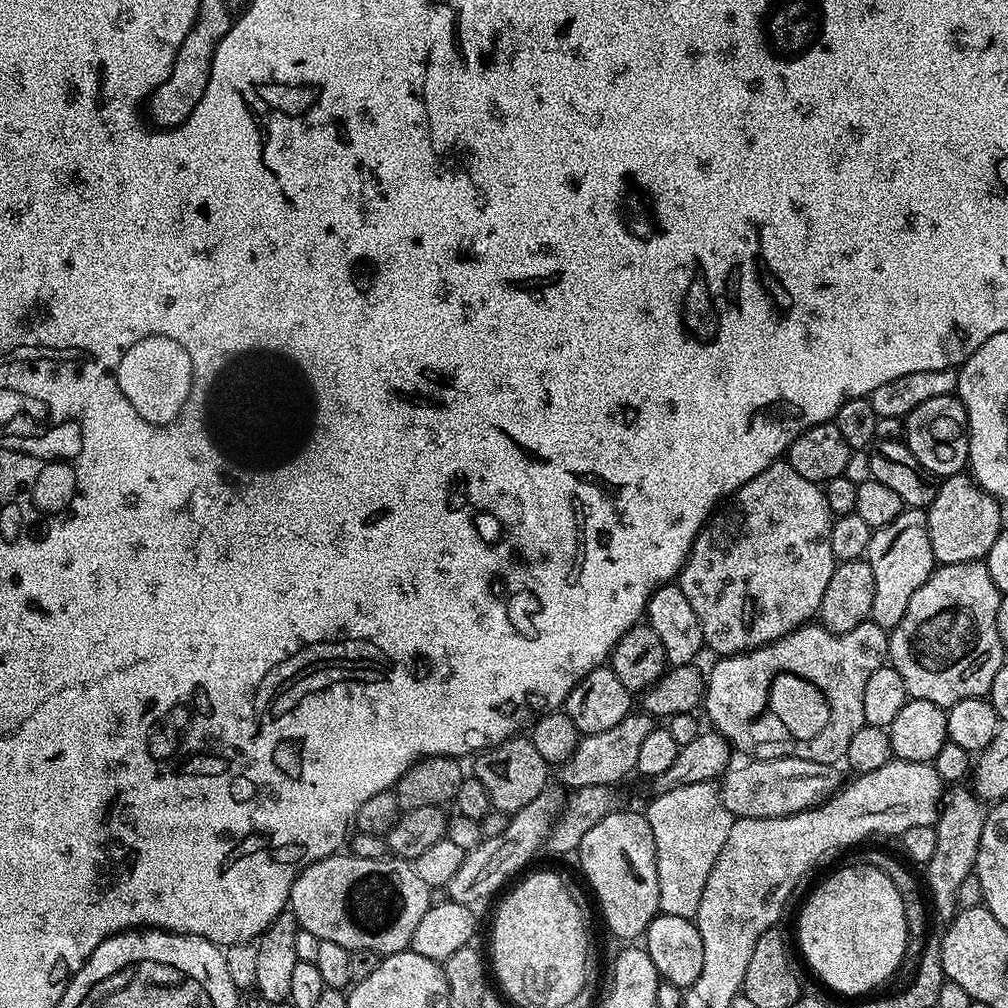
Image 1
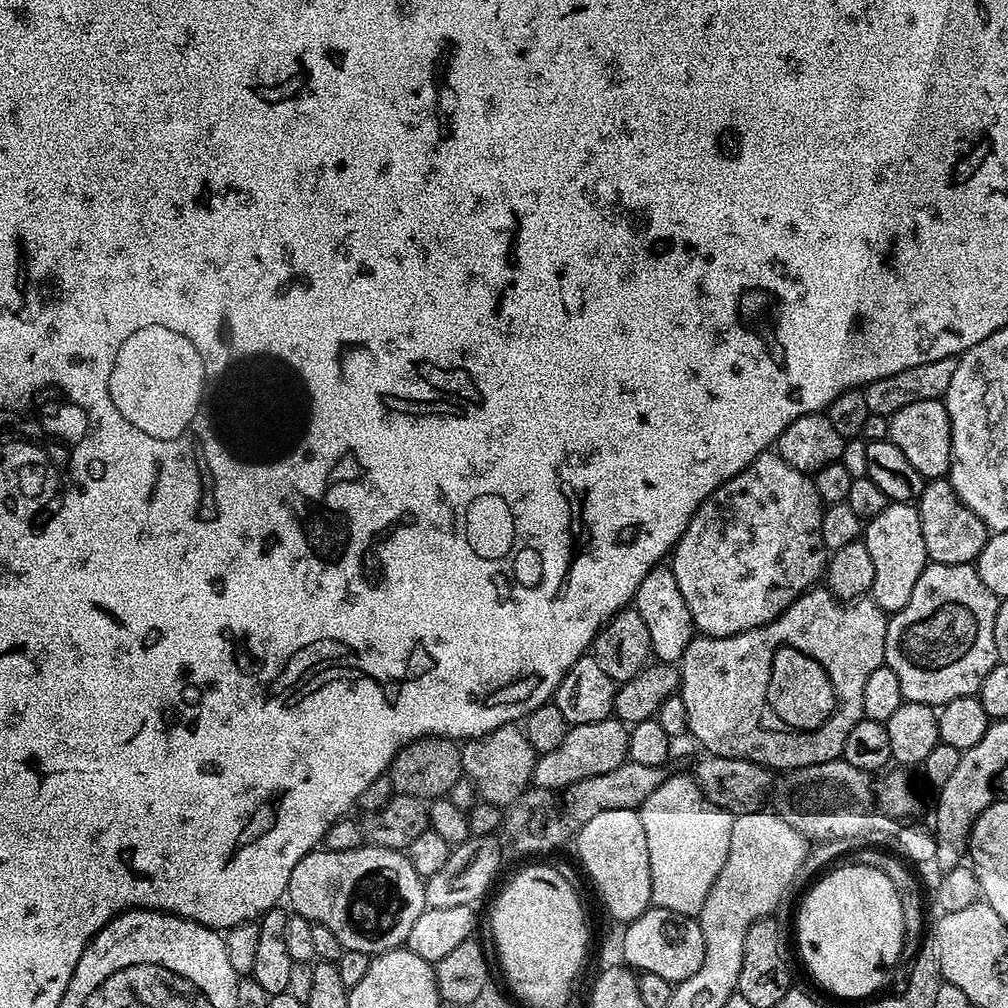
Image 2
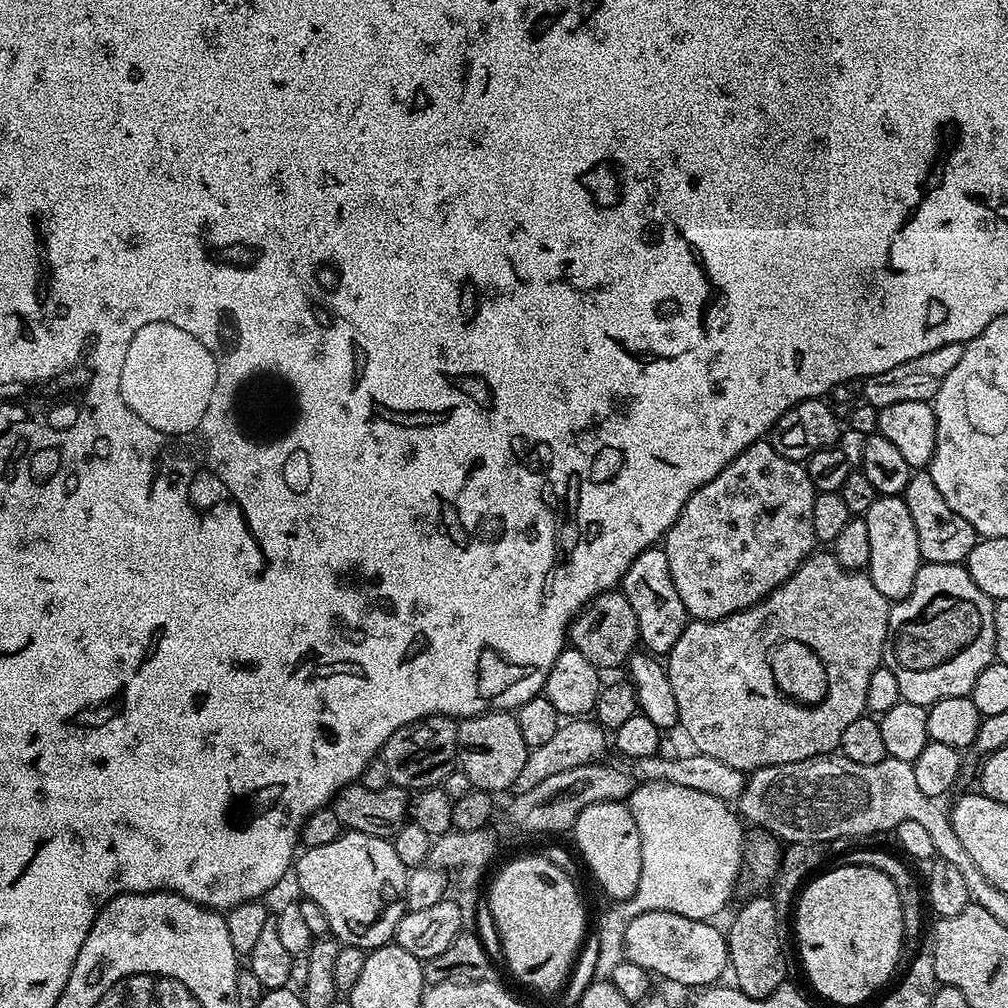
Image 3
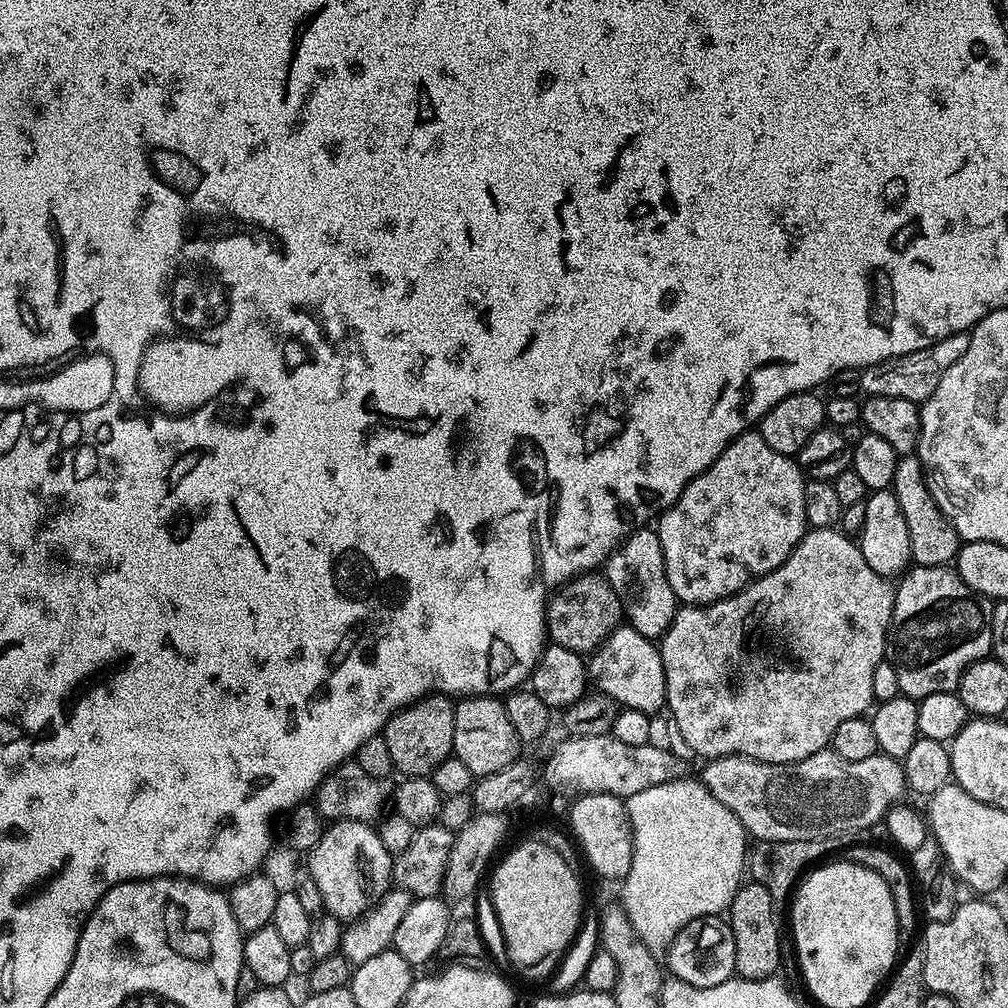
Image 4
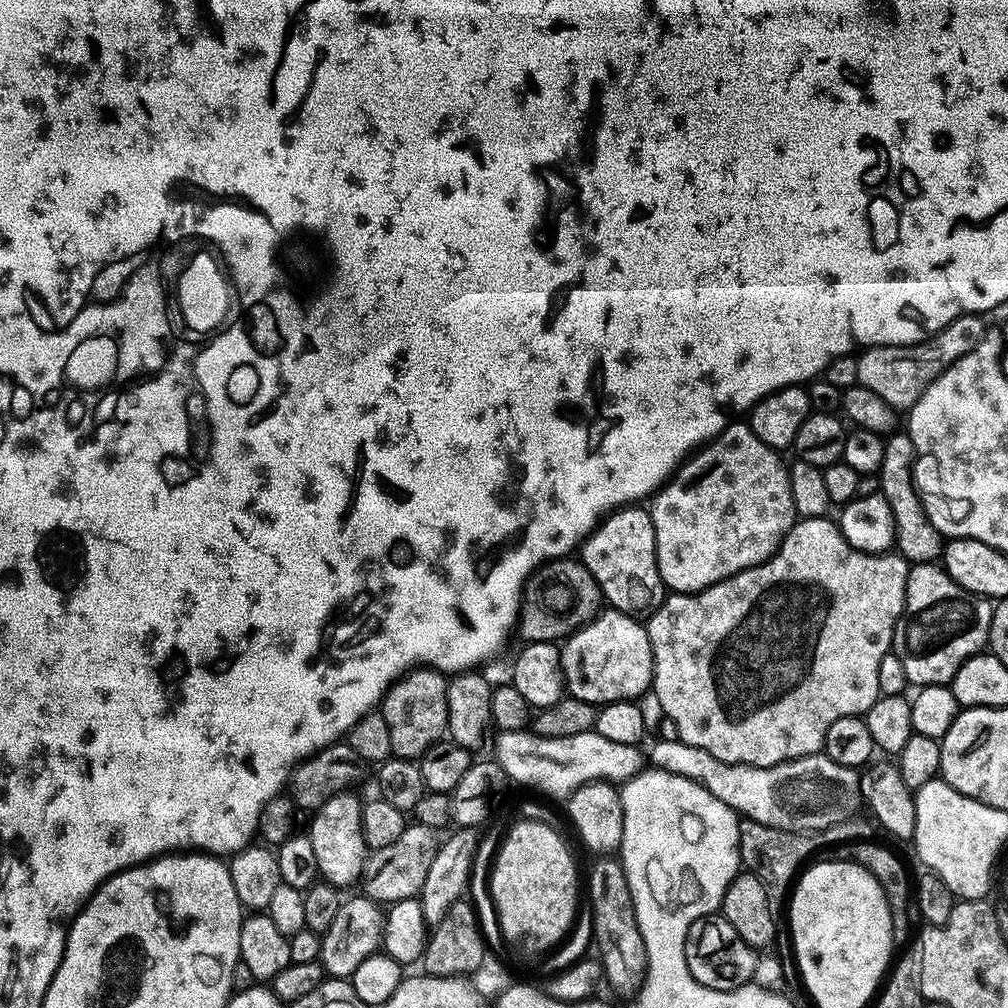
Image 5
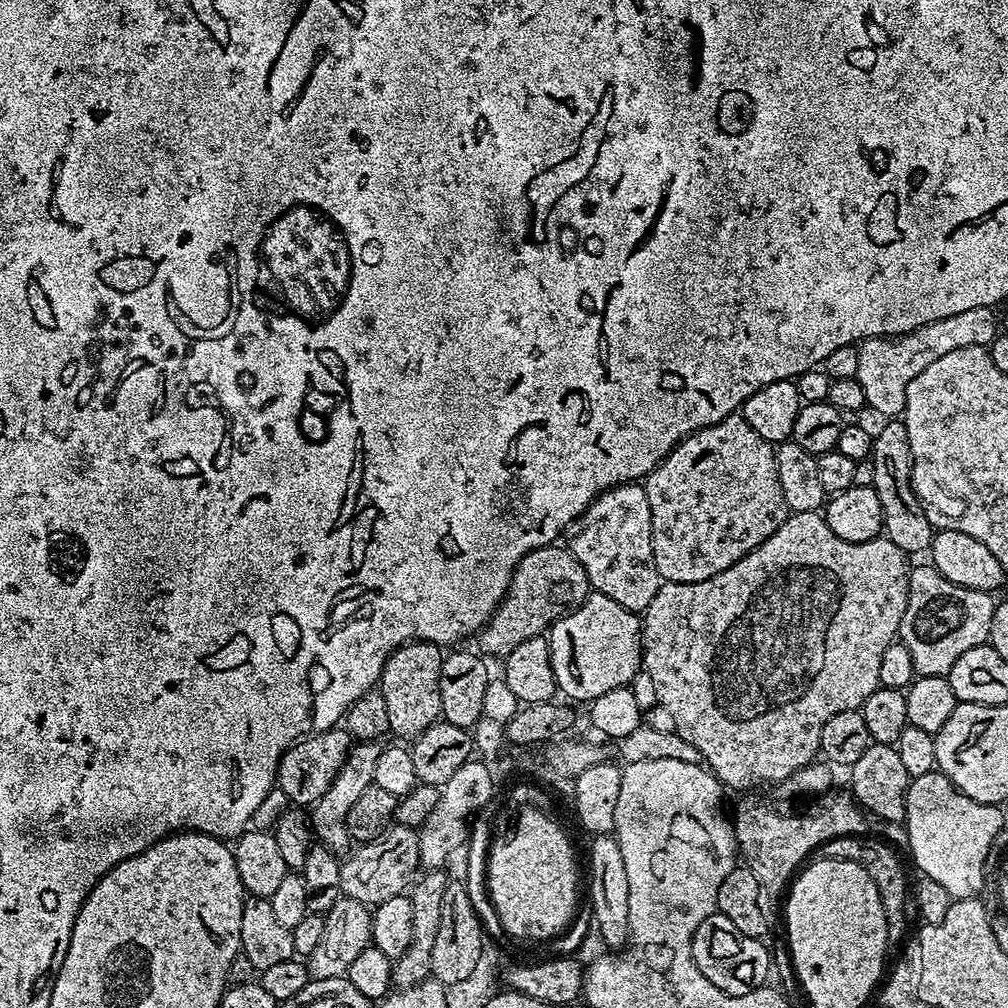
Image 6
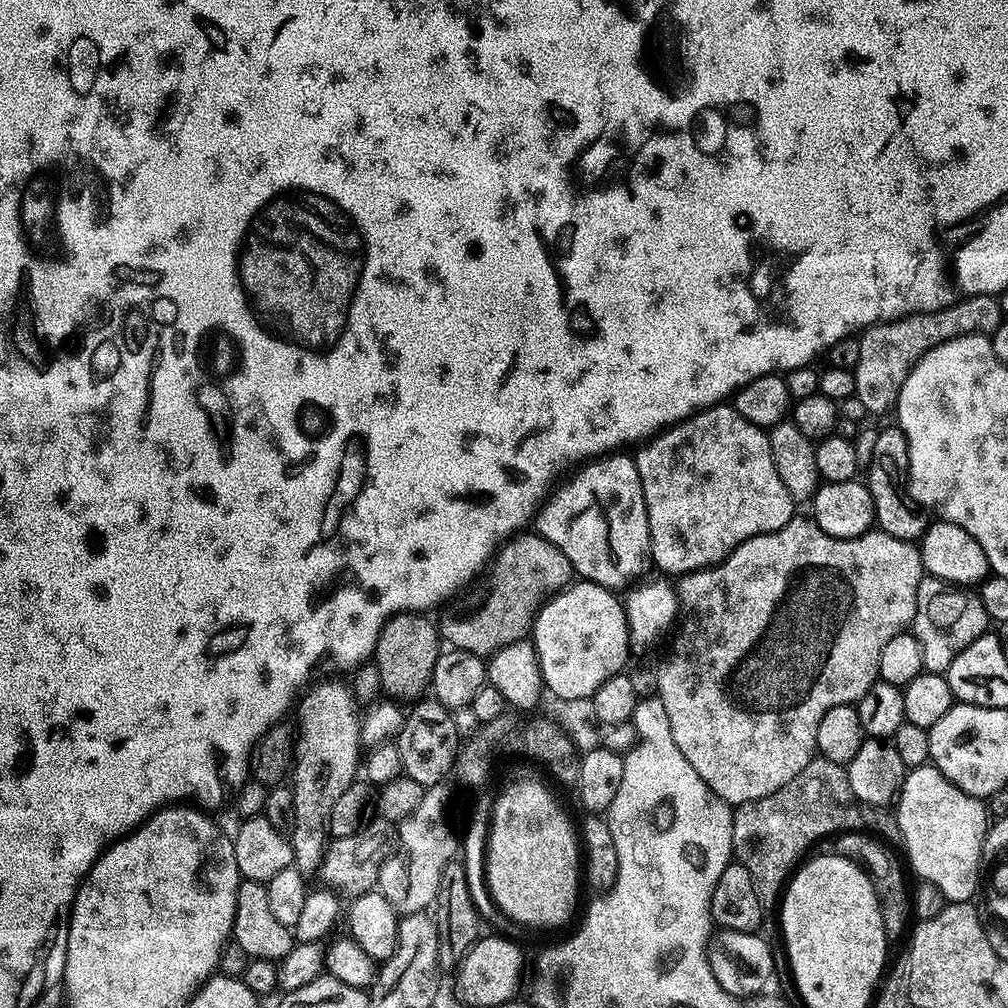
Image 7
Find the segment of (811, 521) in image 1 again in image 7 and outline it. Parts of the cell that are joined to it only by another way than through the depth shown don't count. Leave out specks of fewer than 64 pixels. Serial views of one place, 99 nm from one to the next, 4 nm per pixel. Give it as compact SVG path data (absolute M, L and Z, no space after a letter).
M721 402L713 408L703 408L681 424L657 432L640 450L634 459L646 498L652 551L650 560L662 571L673 572L673 577L679 578L689 572L700 572L703 568L721 564L742 542L782 530L782 526L794 518L794 502L790 494L786 494L786 486L782 486L778 470L774 470L768 432L742 418L731 403Z

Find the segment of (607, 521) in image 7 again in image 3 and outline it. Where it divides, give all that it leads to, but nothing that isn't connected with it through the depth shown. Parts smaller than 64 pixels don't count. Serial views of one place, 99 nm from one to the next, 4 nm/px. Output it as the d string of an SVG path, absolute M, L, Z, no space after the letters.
M663 547L648 548L630 562L622 581L622 591L634 610L634 618L638 618L640 644L657 658L667 657L674 642L682 638L682 630L686 630L690 617L686 606L682 606L682 598L678 598L674 578L670 578L670 562L666 562Z

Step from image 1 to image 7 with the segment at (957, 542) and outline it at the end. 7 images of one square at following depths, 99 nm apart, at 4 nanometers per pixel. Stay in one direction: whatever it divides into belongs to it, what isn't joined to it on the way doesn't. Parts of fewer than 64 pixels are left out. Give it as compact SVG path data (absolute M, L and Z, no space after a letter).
M898 426L881 427L877 434L873 461L866 471L866 483L874 498L876 524L879 531L890 534L899 540L919 541L930 523L930 516L908 492L906 487L906 469L908 466L908 443L906 434Z

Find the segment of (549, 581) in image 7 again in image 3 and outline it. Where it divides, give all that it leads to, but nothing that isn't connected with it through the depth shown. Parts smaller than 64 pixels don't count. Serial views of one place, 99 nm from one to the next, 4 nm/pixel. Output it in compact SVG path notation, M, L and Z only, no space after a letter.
M623 591L603 592L594 597L591 604L581 608L568 630L568 640L571 647L577 648L597 670L623 669L640 644L638 618L634 618L634 610Z

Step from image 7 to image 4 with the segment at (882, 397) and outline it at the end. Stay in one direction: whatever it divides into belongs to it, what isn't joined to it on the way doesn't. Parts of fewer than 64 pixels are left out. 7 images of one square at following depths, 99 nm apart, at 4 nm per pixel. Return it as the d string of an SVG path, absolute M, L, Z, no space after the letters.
M955 332L934 342L934 346L926 346L926 350L914 350L886 362L872 364L860 372L860 392L865 397L906 398L919 406L930 398L930 394L934 394L938 382L942 382L942 374L946 374L946 370L950 370L962 354L966 354L966 346L970 346L968 332Z

